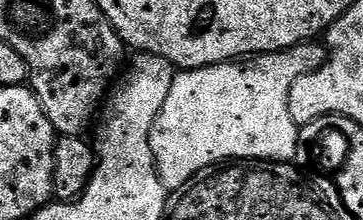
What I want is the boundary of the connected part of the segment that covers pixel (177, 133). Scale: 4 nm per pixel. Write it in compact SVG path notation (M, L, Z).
M306 41L297 47L288 47L286 51L271 51L267 55L254 55L244 61L230 61L227 63L212 63L210 67L195 67L192 69L181 69L173 76L171 93L167 93L167 101L163 101L163 109L155 117L155 125L149 134L149 144L153 160L157 166L157 176L161 178L161 184L165 186L166 192L172 193L179 188L185 187L199 174L200 171L207 171L224 164L226 161L289 161L296 156L297 144L299 142L299 125L291 117L289 108L289 94L291 85L299 81L301 75L310 75L317 71L325 63L327 51L320 42Z

